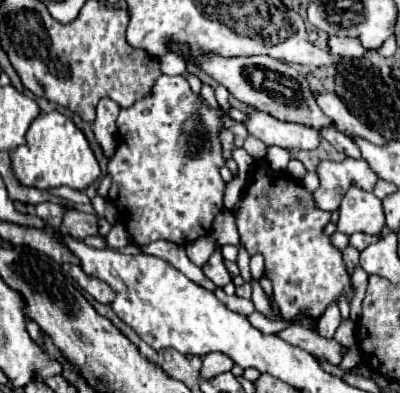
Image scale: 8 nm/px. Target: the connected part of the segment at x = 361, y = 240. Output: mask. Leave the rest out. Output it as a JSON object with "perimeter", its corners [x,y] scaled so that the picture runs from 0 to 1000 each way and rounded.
{"perimeter":[[[960,588],[945,593],[945,598],[880,598],[880,603],[875,603],[875,623],[890,628],[895,639],[905,639],[905,634],[915,634],[925,618],[940,618],[945,608],[955,608],[955,598],[960,598]]]}

